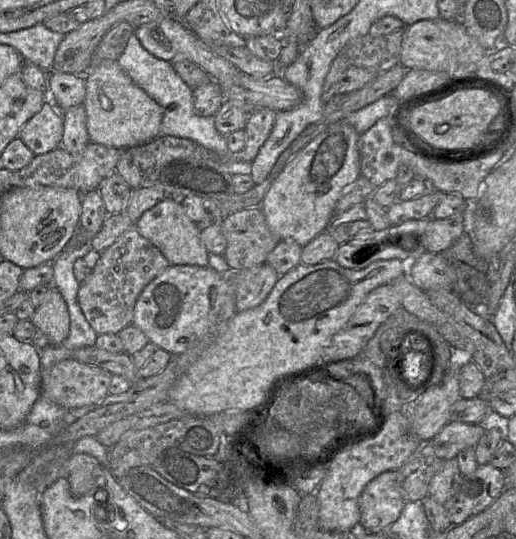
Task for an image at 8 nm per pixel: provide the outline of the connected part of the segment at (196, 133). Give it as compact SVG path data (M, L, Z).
M135 33L129 38L123 54L117 61L132 81L164 109L160 135L192 140L222 156L231 154L226 136L220 134L215 127L214 116L203 117L195 113L193 90L177 74L171 62L149 53Z

